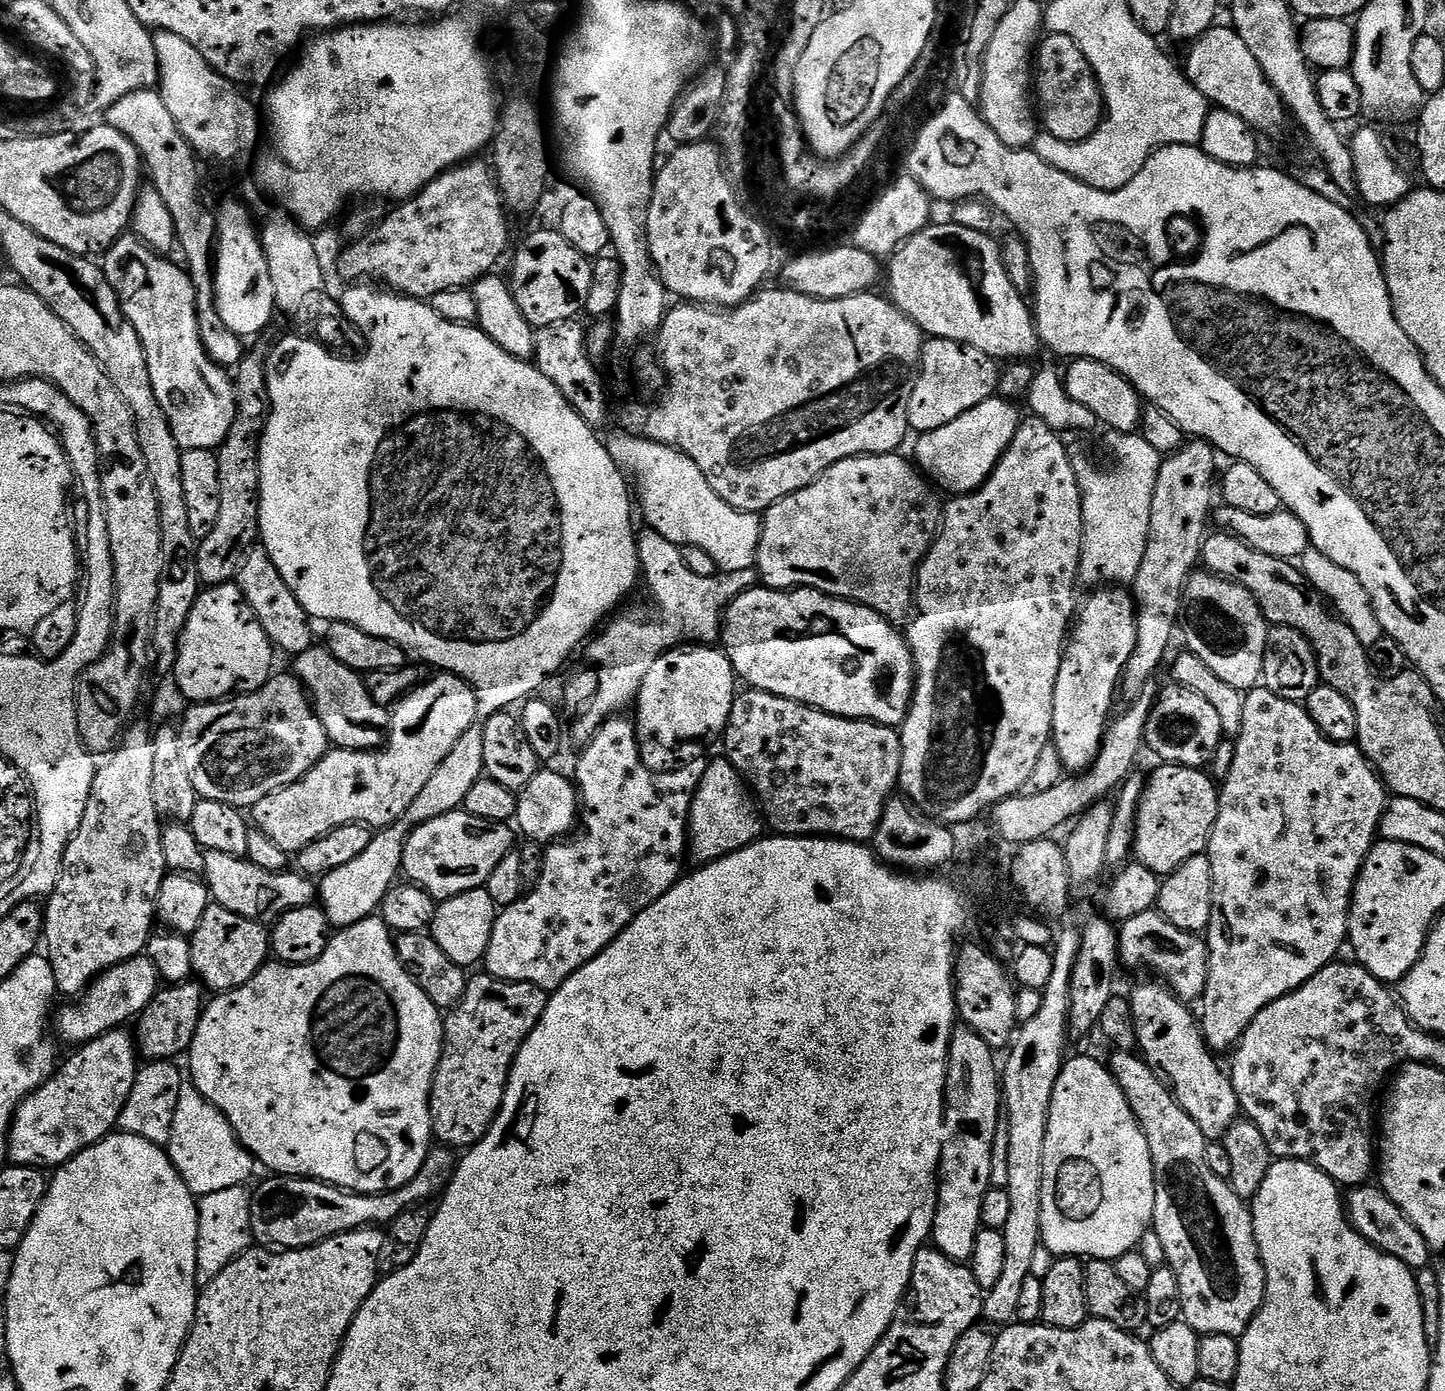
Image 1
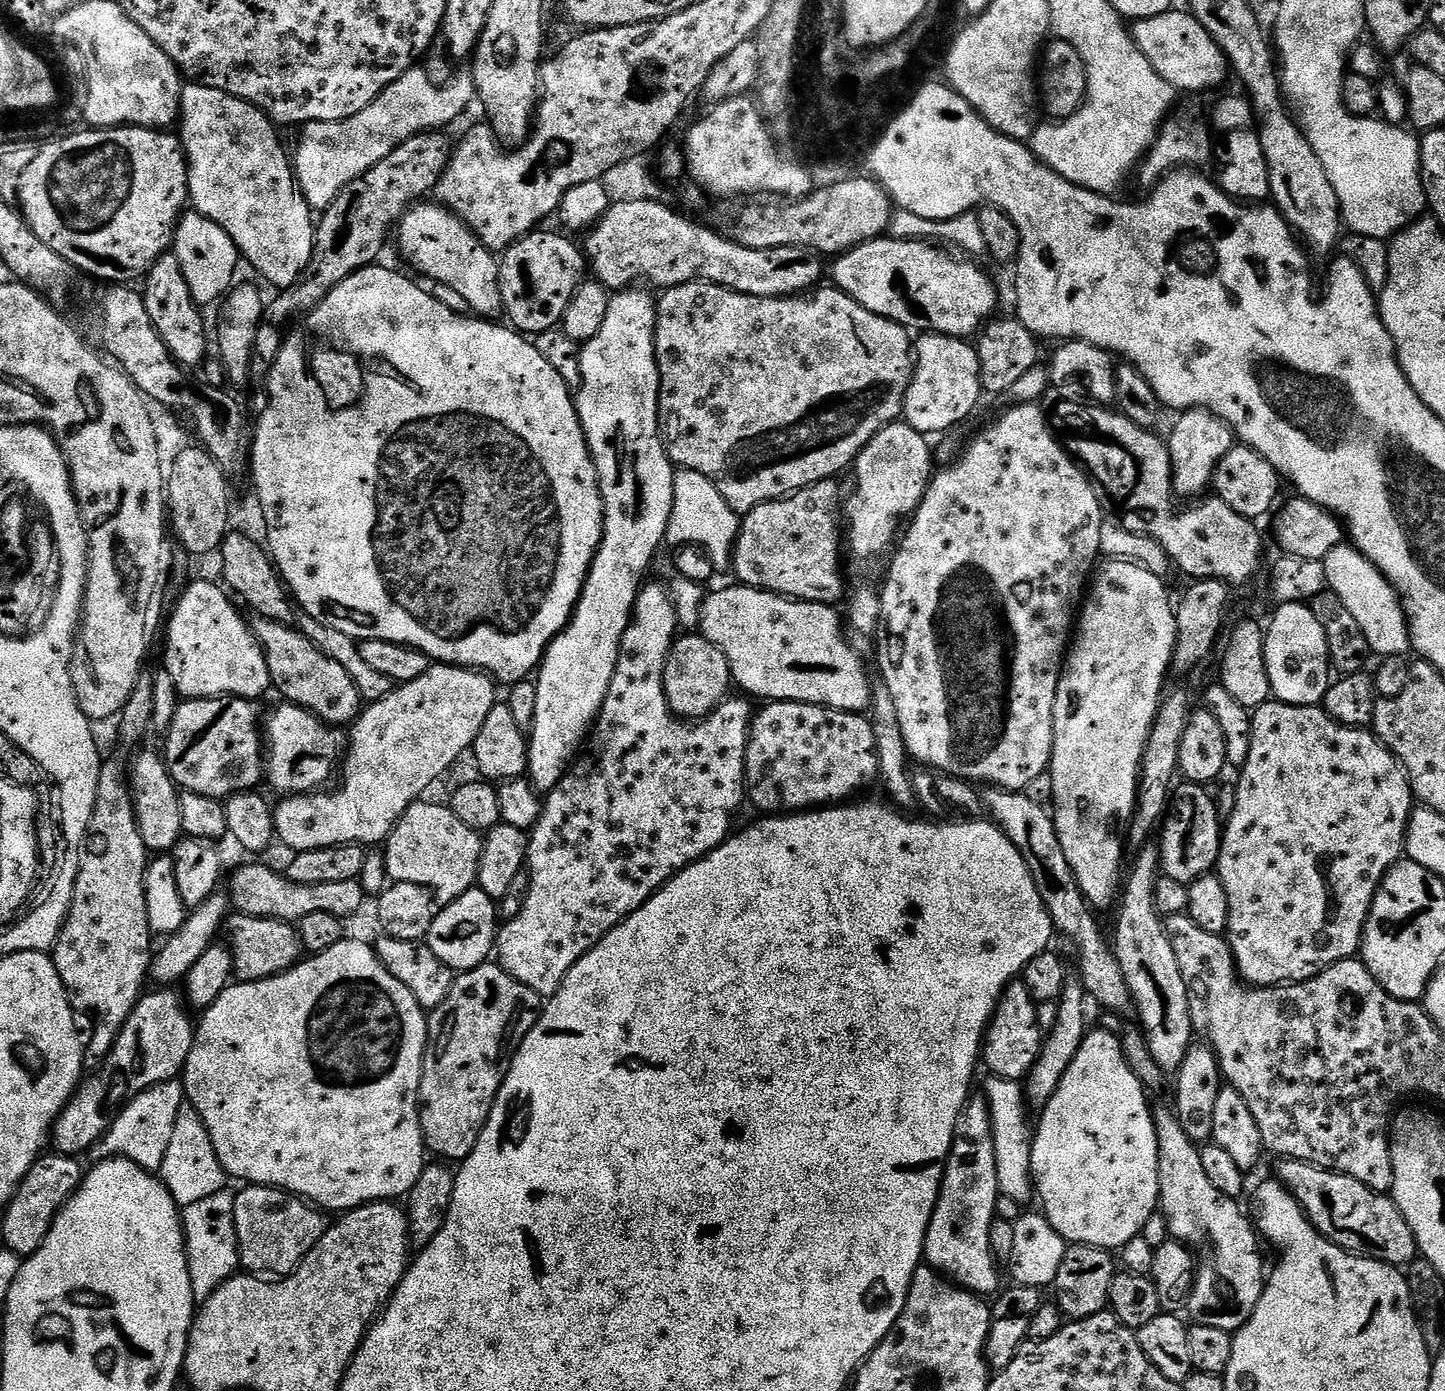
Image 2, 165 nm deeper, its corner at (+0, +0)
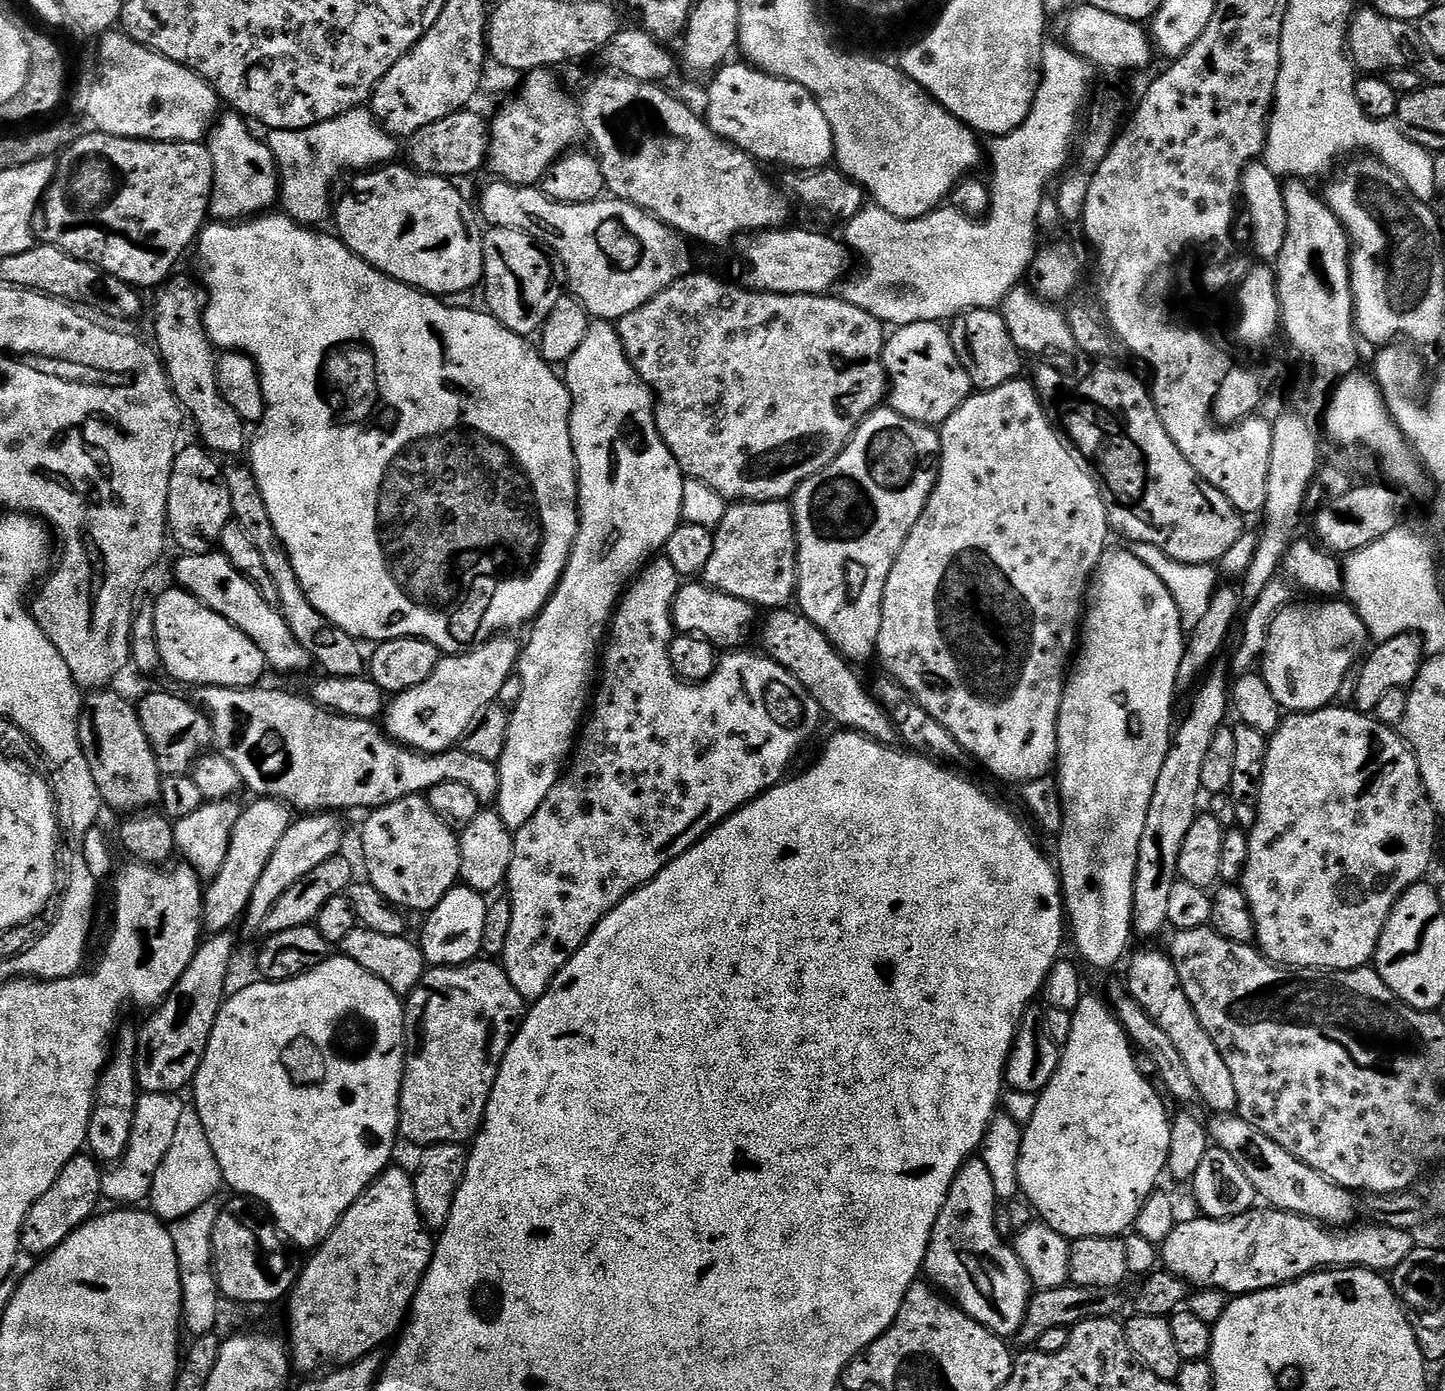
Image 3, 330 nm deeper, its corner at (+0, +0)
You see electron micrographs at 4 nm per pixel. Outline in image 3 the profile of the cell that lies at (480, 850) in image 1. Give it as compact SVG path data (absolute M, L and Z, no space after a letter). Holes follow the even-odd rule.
M423 795L407 796L393 804L383 804L375 809L360 832L360 848L364 851L364 868L368 871L367 883L378 890L401 910L413 908L416 912L427 914L446 898L451 888L457 887L460 880L460 838L453 825L447 824L438 814L434 814Z

